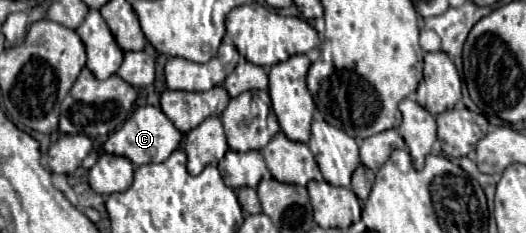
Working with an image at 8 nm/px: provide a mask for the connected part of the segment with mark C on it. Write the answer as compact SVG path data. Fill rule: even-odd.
M143 105L133 111L133 115L125 121L125 125L115 131L103 149L113 155L123 155L133 161L133 165L145 165L145 163L161 163L165 161L181 143L183 133L169 121L169 117L161 111L161 107Z

